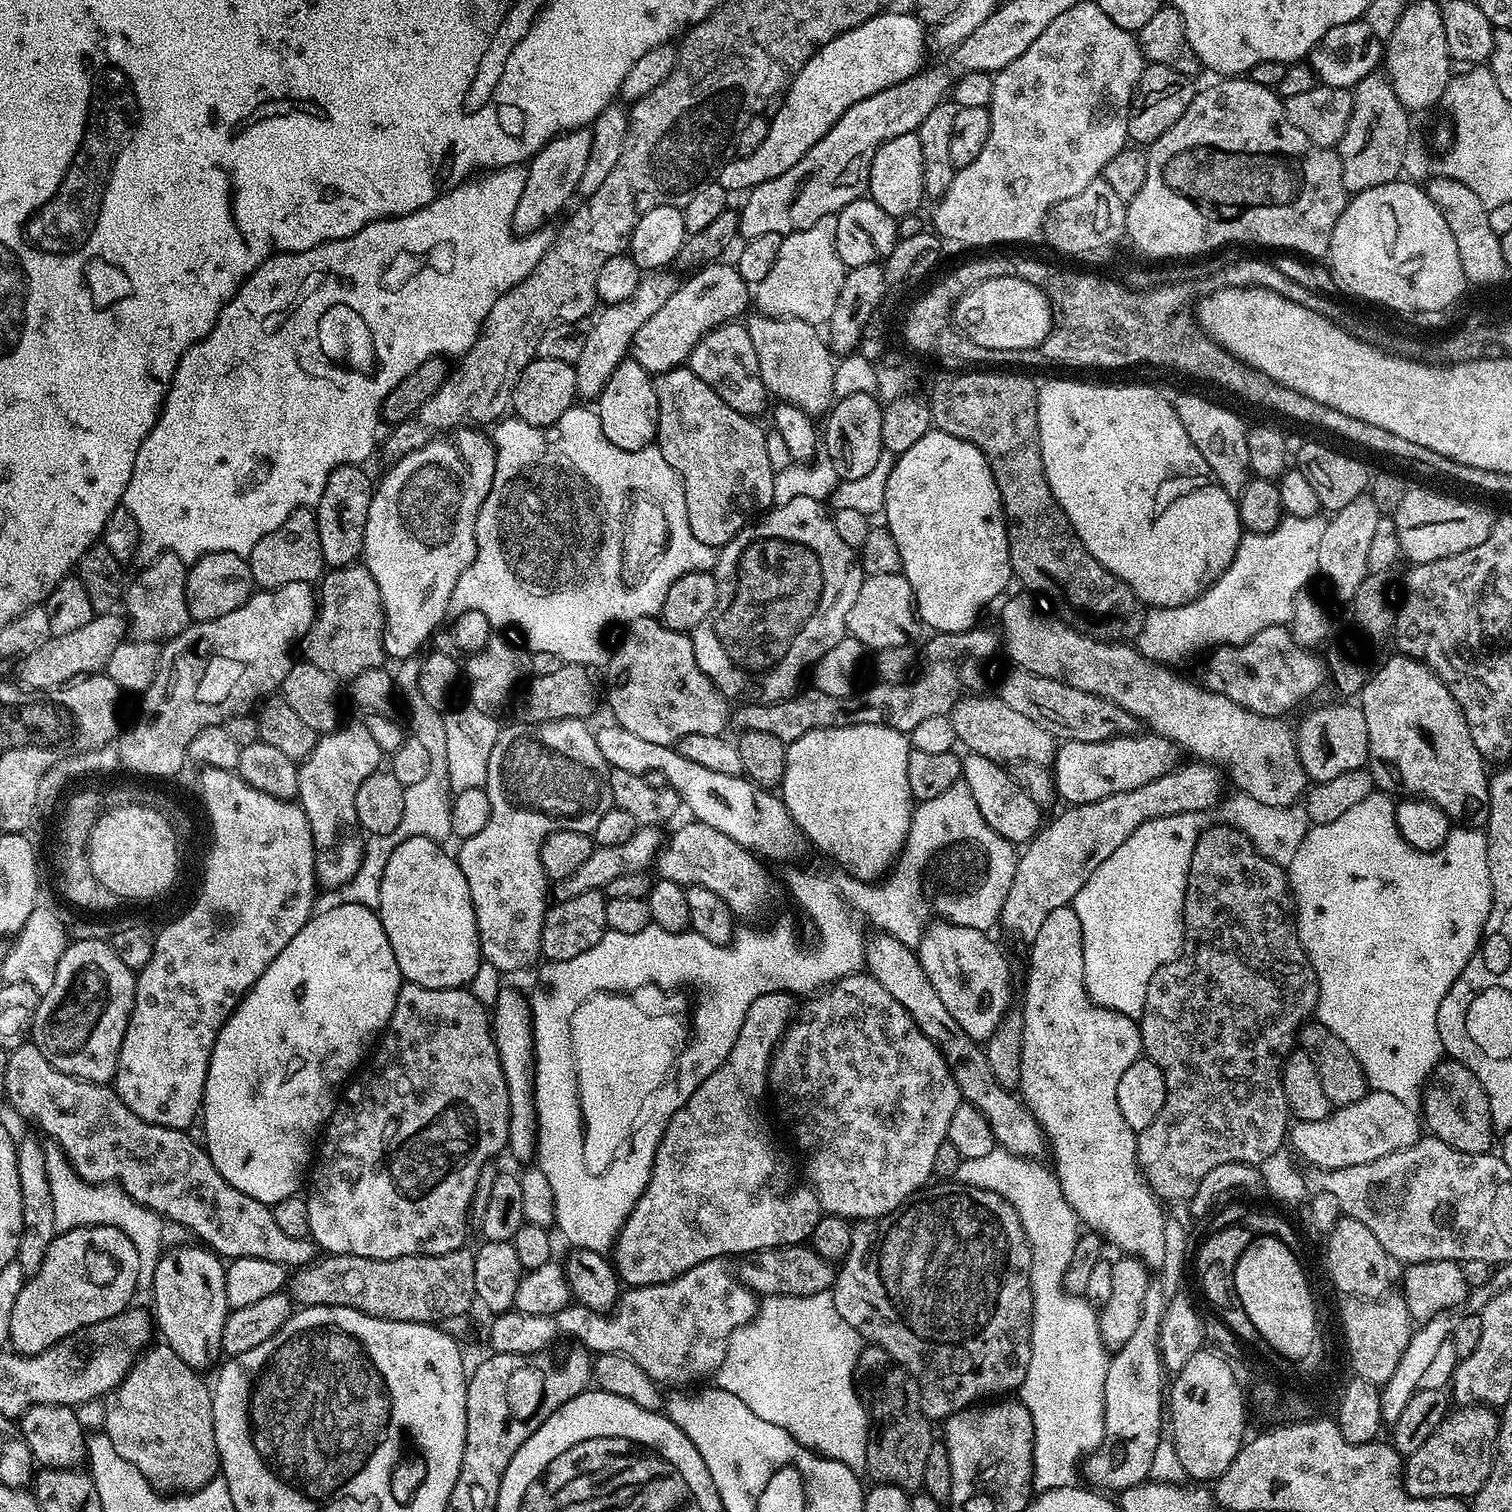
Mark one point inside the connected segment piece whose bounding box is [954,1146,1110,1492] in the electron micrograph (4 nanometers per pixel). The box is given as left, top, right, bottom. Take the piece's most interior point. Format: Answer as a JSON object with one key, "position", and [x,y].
{"position":[1064,1386]}

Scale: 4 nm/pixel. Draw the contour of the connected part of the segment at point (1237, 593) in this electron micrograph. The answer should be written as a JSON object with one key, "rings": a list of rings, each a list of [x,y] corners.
{"rings":[[[1320,514],[1308,518],[1285,515],[1280,525],[1270,530],[1270,534],[1249,532],[1241,535],[1240,545],[1230,566],[1200,593],[1198,599],[1191,600],[1189,604],[1182,606],[1149,607],[1145,611],[1143,630],[1140,631],[1138,637],[1140,653],[1156,664],[1176,666],[1179,665],[1179,660],[1188,660],[1191,656],[1198,655],[1199,652],[1204,654],[1226,644],[1245,644],[1247,640],[1254,638],[1254,634],[1262,630],[1279,624],[1291,625],[1295,618],[1298,601],[1305,595],[1304,587],[1312,579],[1317,579],[1320,571],[1318,545],[1322,543],[1322,530],[1325,523],[1325,517]]]}

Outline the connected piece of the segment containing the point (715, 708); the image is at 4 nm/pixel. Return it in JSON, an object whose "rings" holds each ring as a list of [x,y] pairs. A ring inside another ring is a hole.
{"rings":[[[640,617],[627,625],[624,641],[611,653],[606,671],[612,675],[612,685],[608,688],[608,704],[612,707],[611,719],[620,724],[630,734],[638,734],[646,742],[658,742],[658,746],[676,746],[692,734],[721,735],[730,724],[729,701],[716,684],[698,666],[698,658],[692,645],[692,637],[687,632],[675,632],[657,617]]]}

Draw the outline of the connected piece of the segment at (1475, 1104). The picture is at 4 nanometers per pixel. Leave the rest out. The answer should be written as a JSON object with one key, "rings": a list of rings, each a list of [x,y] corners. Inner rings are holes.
{"rings":[[[1451,1058],[1441,1059],[1428,1078],[1422,1093],[1422,1120],[1427,1131],[1442,1142],[1462,1150],[1466,1154],[1492,1152],[1494,1148],[1494,1119],[1490,1112],[1490,1102],[1482,1082],[1466,1065]]]}

